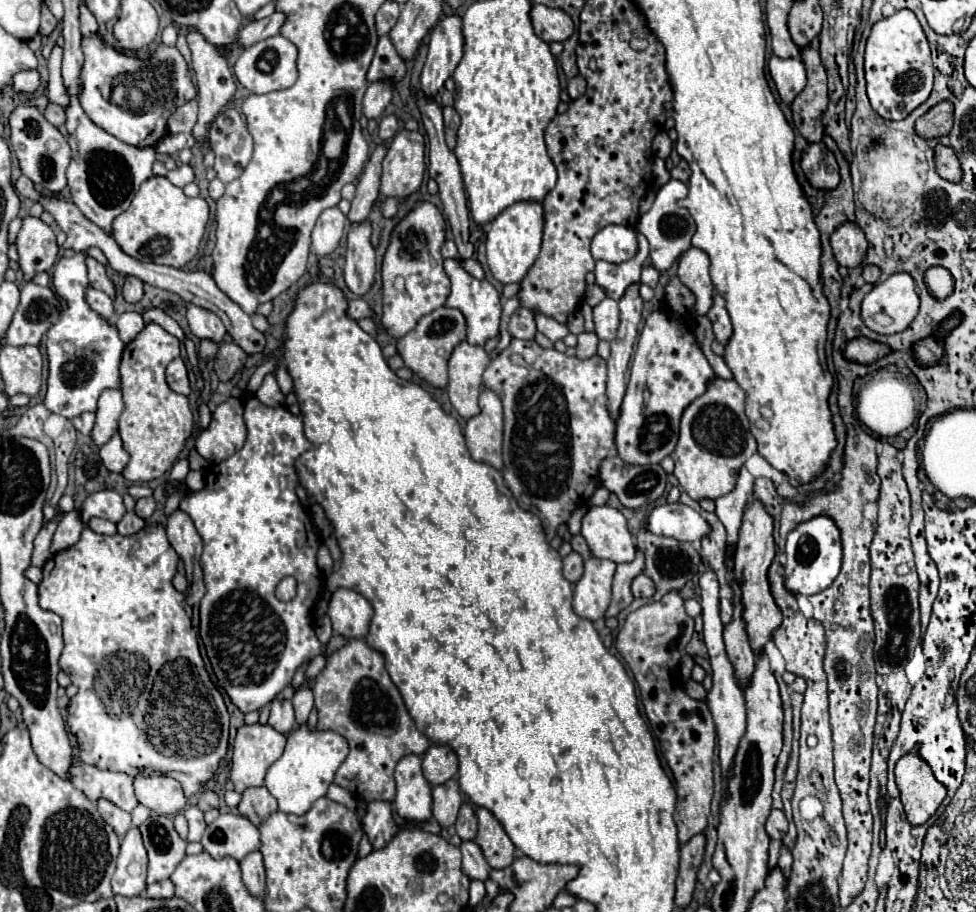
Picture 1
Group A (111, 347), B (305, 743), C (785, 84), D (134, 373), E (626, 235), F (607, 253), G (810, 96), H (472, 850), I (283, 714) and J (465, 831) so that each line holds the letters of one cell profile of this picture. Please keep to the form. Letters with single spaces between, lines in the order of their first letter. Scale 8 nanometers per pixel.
A
B
C
D
E F
G
H
I
J

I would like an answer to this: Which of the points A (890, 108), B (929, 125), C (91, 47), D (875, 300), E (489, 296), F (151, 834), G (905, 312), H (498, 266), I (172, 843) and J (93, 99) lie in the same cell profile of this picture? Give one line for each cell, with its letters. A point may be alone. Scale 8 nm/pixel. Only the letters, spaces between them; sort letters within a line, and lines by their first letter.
A
B
C J
D G
E
F I
H

